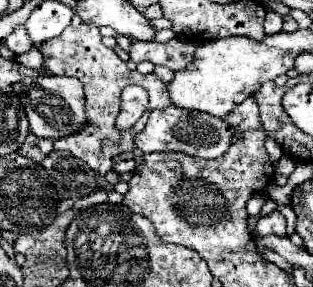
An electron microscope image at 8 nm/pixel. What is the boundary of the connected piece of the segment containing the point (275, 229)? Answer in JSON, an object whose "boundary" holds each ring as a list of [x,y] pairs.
{"boundary":[[[275,210],[269,216],[261,218],[257,224],[257,234],[261,234],[261,236],[269,236],[269,234],[285,236],[285,216],[281,216],[281,212]]]}

